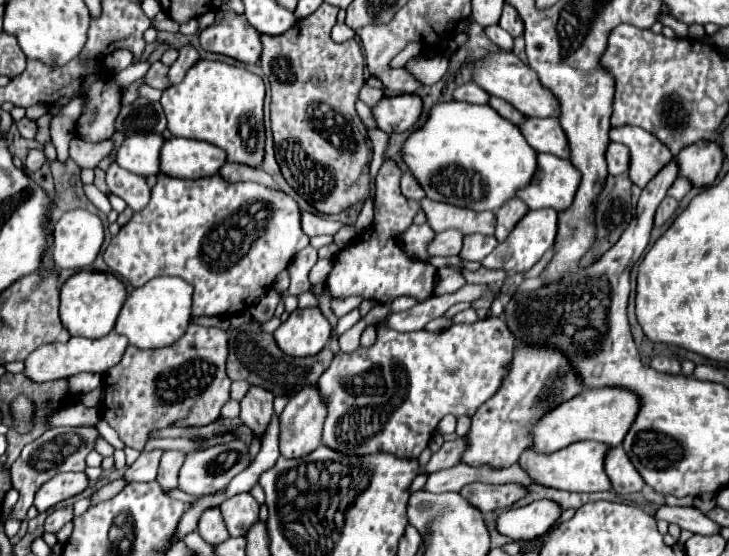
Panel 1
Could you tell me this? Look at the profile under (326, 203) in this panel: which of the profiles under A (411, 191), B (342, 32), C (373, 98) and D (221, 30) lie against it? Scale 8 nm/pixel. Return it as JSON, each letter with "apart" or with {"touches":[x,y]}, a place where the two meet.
{"A":"apart","B":{"touches":[334,40]},"C":{"touches":[360,90]},"D":{"touches":[261,48]}}

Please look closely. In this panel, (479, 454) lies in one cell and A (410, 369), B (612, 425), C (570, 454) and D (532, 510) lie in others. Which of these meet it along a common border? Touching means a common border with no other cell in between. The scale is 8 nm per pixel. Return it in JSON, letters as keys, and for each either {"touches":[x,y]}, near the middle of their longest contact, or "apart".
{"A":{"touches":[500,384]},"B":{"touches":[546,413]},"C":{"touches":[521,453]},"D":"apart"}

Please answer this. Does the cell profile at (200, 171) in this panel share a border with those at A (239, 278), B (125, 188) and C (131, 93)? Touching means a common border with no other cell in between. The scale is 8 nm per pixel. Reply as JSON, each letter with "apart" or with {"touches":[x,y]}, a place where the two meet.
{"A":{"touches":[187,177]},"B":"apart","C":"apart"}

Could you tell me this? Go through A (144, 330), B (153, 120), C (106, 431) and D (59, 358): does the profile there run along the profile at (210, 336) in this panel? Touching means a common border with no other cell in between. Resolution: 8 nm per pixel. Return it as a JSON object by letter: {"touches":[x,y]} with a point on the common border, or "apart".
{"A":{"touches":[161,347]},"B":"apart","C":{"touches":[114,431]},"D":{"touches":[118,362]}}

